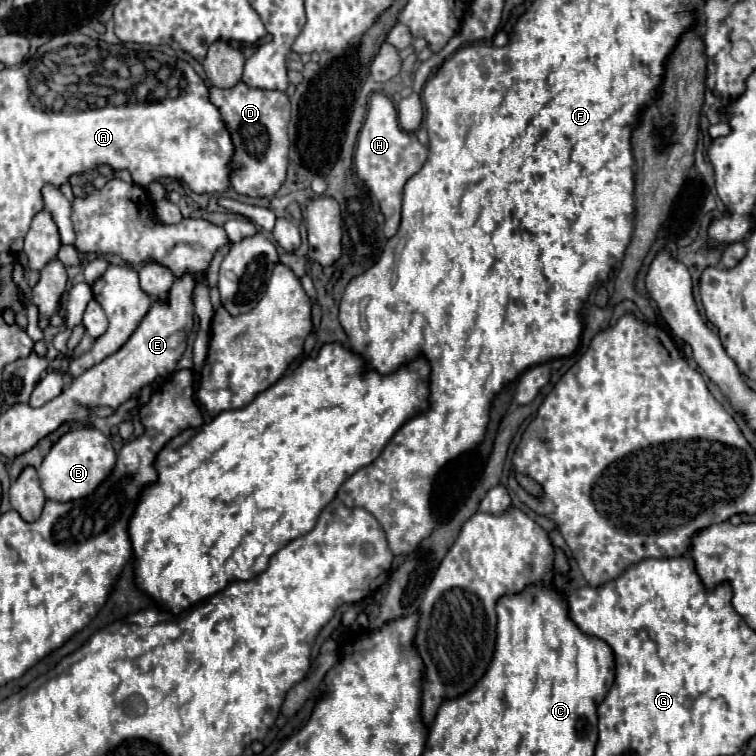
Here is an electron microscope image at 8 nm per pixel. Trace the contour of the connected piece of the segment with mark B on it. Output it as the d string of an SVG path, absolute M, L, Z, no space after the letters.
M71 429L53 445L53 449L45 455L41 467L37 469L41 489L45 491L47 499L63 503L87 497L113 471L115 459L117 455L111 447L111 441L99 429Z

